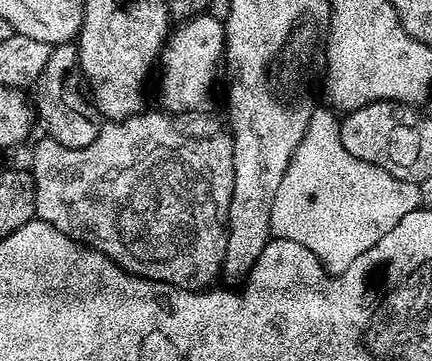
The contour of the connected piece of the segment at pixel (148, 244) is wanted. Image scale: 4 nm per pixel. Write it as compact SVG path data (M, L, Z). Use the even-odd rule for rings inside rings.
M151 108L139 114L123 118L121 122L105 121L98 132L98 140L94 144L86 144L86 148L71 150L58 140L47 136L32 150L30 169L34 176L36 189L36 218L41 222L58 228L58 232L69 234L76 242L90 246L93 250L100 250L114 264L118 264L127 274L137 274L140 278L149 278L155 282L165 282L183 290L199 290L213 285L212 282L222 274L222 247L228 240L228 205L232 199L232 140L227 133L221 132L213 138L187 138L172 128L172 118L167 113L155 114ZM200 198L208 206L200 206Z

